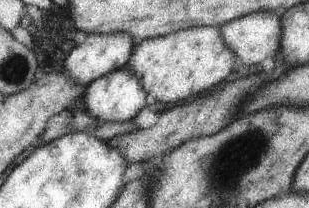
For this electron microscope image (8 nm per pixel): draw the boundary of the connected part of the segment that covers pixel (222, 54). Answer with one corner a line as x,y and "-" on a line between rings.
196,26
135,43
125,69
140,82
146,95
151,95
155,101
178,104
178,101
200,94
222,81
236,65
237,59
219,37
217,26

